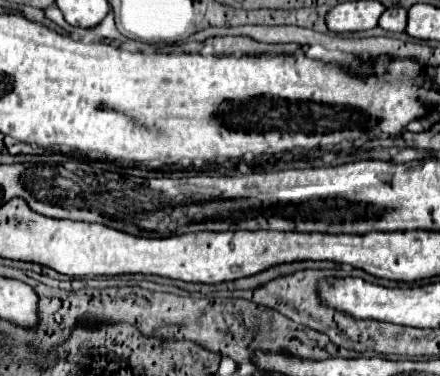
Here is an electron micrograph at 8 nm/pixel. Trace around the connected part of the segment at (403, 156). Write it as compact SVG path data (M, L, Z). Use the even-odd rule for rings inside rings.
M401 149L401 151L391 159L391 163L407 163L407 161L417 161L417 159L423 159L419 149Z

